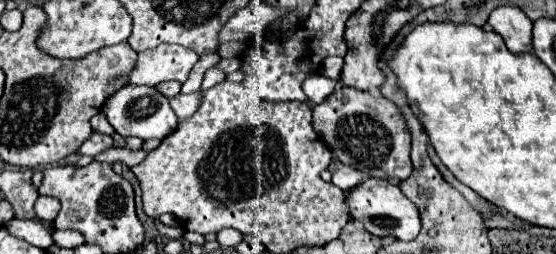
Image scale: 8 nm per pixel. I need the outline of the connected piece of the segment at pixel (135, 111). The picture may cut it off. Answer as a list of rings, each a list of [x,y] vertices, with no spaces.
[[[151,86],[119,88],[119,92],[115,92],[115,96],[107,98],[103,110],[105,110],[109,124],[121,136],[135,136],[135,138],[141,138],[141,140],[151,140],[151,138],[163,140],[171,132],[175,132],[175,128],[177,128],[177,116],[173,112],[173,108],[169,106],[169,98],[159,94]]]

